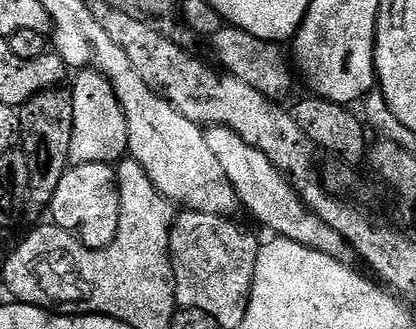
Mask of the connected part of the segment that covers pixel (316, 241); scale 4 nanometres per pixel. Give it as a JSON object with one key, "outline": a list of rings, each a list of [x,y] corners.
{"outline":[[[226,126],[209,127],[206,130],[206,139],[208,148],[212,148],[216,160],[220,160],[220,168],[224,168],[228,180],[234,185],[241,207],[244,210],[246,208],[260,225],[267,226],[271,235],[324,252],[324,256],[332,256],[337,262],[351,261],[352,251],[344,236],[328,228],[328,224],[324,224],[320,216],[311,214],[310,209],[302,202],[302,197],[290,185],[290,179],[274,167],[272,160],[264,156],[264,152],[252,148],[252,144],[245,142],[239,134]]]}

